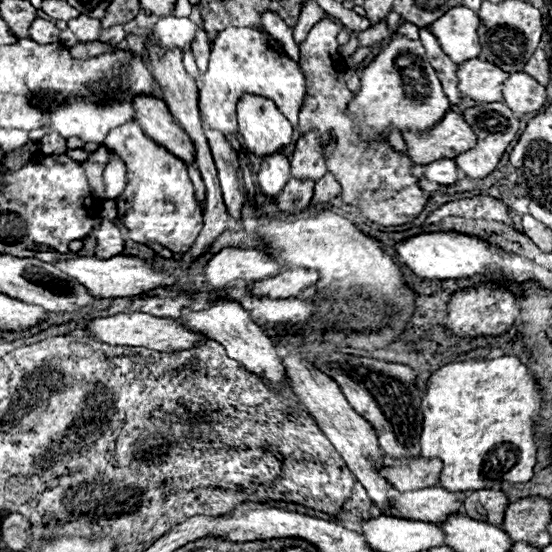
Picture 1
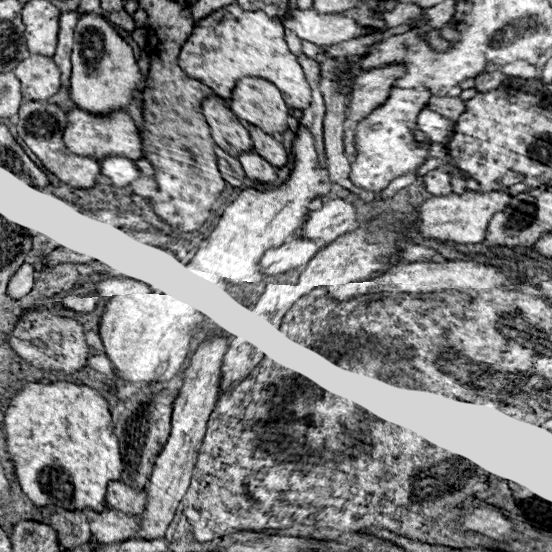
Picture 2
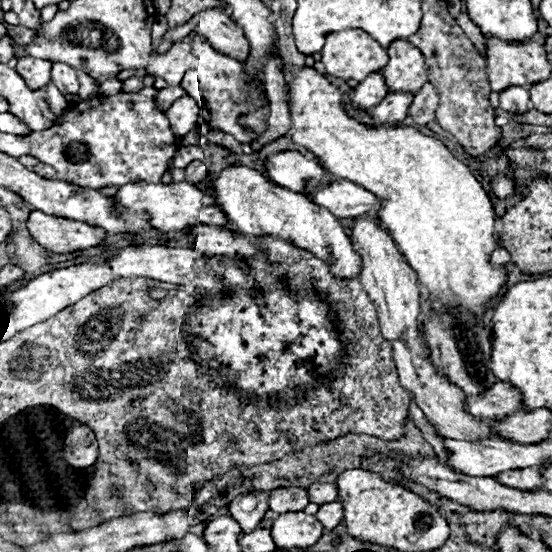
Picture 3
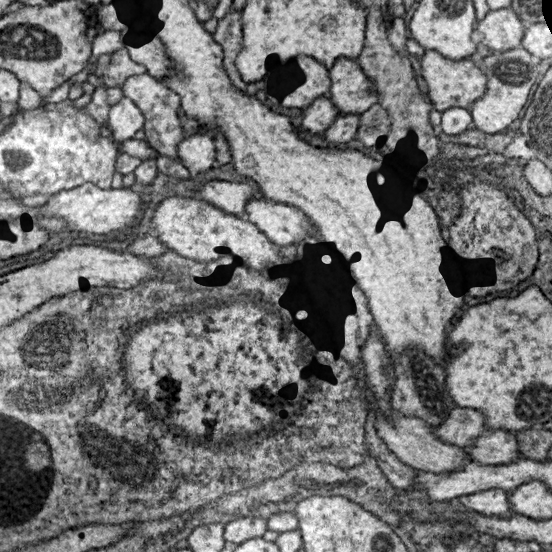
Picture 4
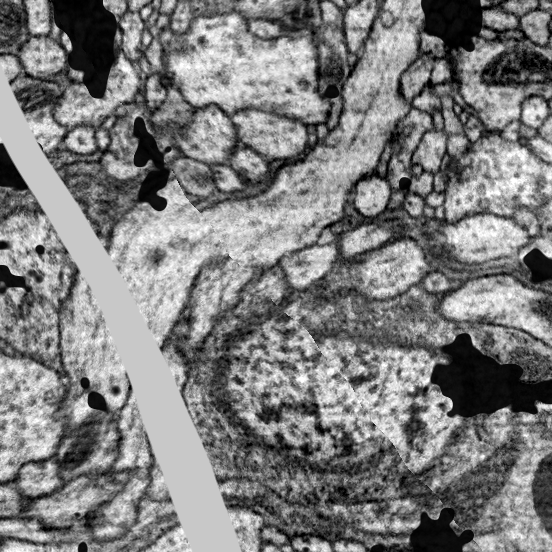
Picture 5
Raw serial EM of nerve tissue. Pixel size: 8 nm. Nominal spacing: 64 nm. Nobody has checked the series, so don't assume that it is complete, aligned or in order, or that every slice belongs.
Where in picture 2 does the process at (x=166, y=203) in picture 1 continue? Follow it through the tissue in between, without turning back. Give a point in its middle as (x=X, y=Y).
(x=388, y=149)

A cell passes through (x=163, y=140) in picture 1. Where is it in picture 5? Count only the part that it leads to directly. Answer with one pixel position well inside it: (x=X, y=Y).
(x=412, y=82)

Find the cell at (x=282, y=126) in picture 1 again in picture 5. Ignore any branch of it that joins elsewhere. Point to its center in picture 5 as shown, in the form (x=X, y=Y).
(x=269, y=135)

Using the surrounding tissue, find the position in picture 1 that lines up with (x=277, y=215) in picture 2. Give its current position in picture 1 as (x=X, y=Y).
(x=289, y=240)

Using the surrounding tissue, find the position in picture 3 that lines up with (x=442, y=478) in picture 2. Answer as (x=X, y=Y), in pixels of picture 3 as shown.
(x=165, y=440)

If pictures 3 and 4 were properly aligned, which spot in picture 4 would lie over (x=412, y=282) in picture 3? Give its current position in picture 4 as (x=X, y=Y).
(x=362, y=308)

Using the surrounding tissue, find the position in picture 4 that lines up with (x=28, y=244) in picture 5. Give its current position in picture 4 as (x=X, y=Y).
(x=480, y=202)

